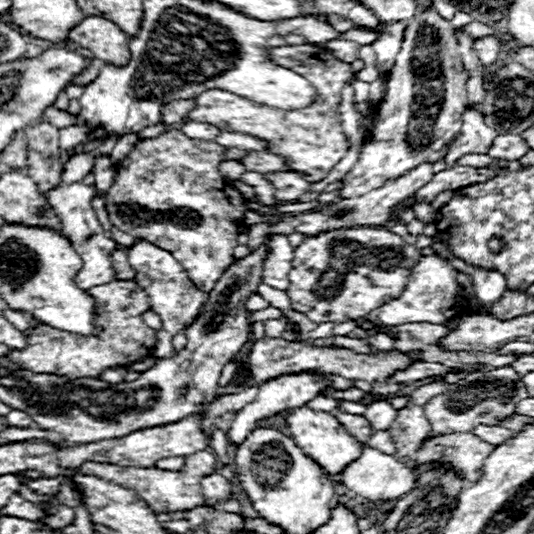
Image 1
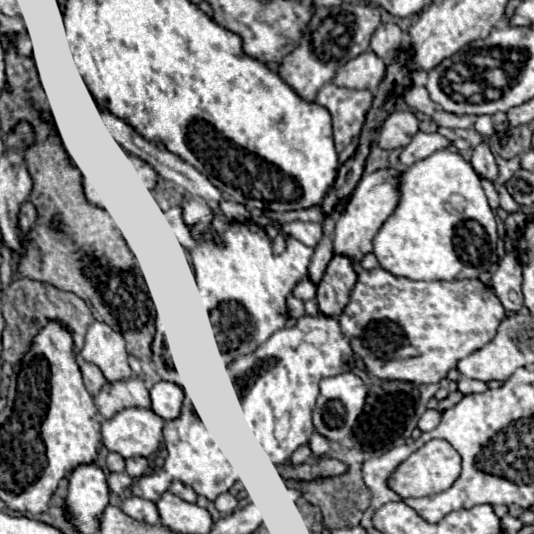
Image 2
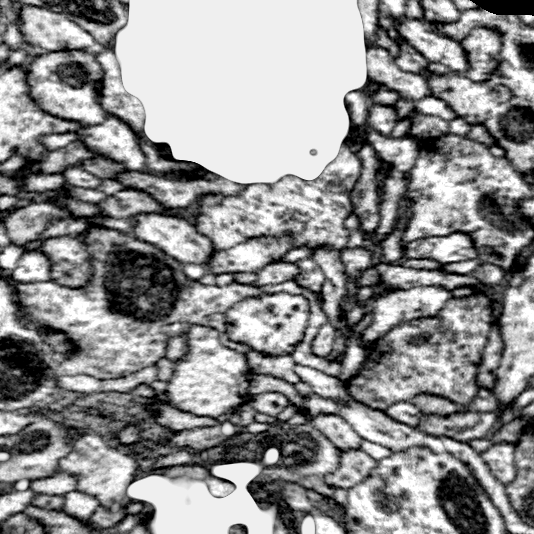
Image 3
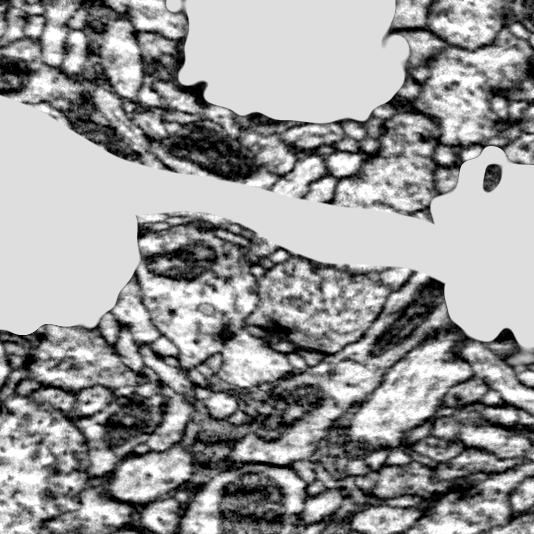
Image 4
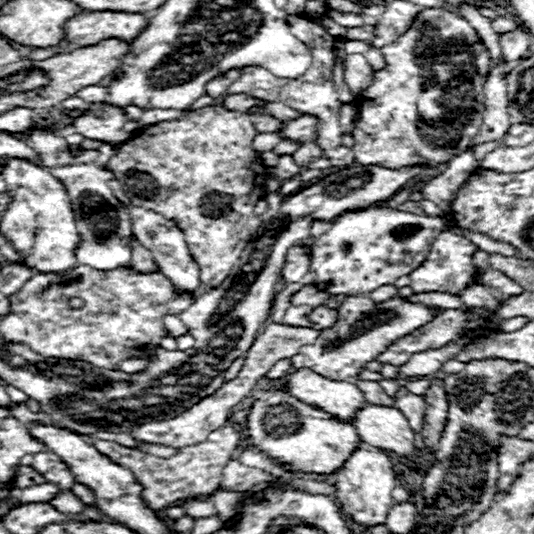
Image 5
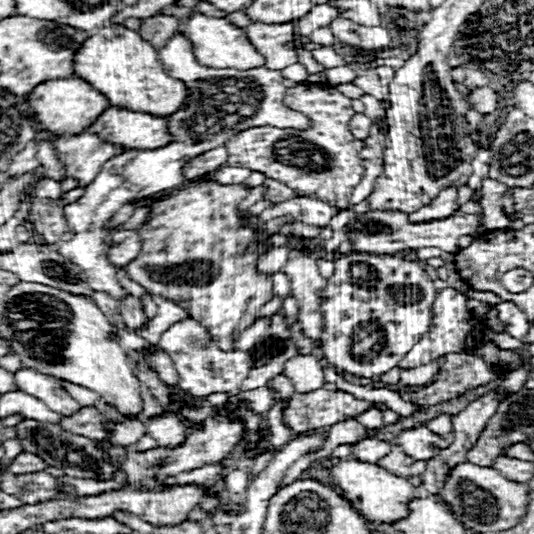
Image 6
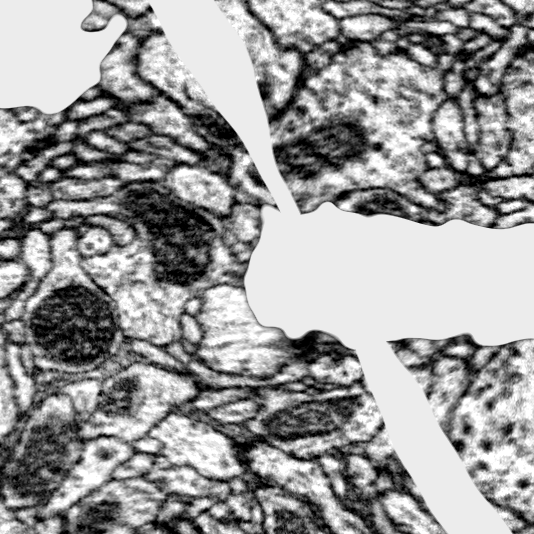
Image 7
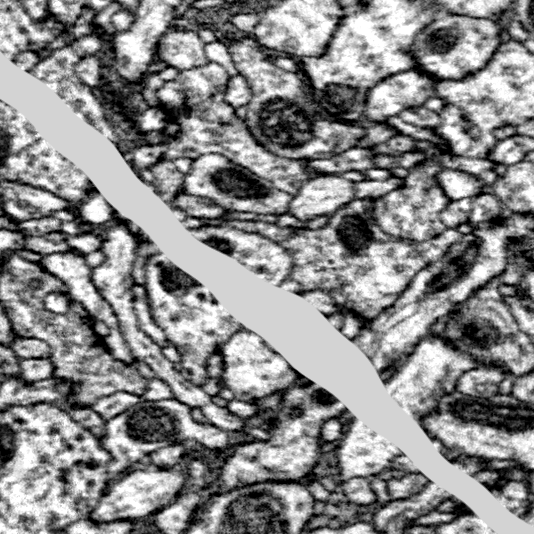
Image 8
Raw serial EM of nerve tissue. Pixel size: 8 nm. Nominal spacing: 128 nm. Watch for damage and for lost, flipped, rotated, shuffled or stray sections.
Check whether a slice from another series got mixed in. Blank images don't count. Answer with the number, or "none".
2

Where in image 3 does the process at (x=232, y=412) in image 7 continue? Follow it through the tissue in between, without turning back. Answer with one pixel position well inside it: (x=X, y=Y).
(x=205, y=439)

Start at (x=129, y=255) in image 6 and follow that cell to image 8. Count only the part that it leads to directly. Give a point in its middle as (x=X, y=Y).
(x=455, y=213)

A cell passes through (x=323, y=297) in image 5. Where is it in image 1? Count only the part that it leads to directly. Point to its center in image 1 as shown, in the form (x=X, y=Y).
(x=270, y=312)

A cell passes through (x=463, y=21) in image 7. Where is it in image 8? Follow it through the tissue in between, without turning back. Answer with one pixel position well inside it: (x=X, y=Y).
(x=122, y=20)

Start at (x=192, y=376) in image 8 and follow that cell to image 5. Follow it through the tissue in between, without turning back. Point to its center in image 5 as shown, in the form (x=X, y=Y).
(x=363, y=250)

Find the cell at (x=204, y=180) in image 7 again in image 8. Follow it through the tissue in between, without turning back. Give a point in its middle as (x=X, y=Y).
(x=323, y=194)

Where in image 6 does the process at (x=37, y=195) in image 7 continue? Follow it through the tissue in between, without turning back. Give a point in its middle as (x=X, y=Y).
(x=133, y=310)

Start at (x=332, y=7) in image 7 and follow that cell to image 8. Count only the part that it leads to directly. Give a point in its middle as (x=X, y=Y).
(x=244, y=23)

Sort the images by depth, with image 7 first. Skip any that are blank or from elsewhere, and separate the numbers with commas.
7, 3, 8, 4, 6, 1, 5

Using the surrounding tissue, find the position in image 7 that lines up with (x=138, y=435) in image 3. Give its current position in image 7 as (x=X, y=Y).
(x=200, y=401)

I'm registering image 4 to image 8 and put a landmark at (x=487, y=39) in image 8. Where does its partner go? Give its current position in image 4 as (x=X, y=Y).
(x=482, y=19)

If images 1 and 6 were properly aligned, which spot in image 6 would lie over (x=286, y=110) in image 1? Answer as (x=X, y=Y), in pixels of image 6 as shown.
(x=305, y=140)

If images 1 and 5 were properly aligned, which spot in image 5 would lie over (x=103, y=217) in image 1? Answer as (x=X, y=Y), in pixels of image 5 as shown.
(x=112, y=188)

